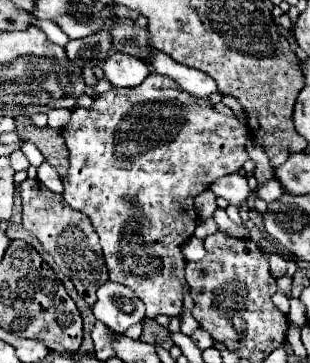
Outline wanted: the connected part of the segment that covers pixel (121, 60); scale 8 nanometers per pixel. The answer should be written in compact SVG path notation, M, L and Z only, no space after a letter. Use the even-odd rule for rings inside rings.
M110 52L102 64L104 78L116 88L134 88L150 74L150 68L144 66L138 58L128 58L126 54Z

